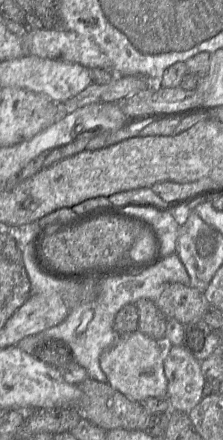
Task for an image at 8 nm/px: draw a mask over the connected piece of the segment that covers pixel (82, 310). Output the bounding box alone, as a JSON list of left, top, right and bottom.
[17,253,189,383]

